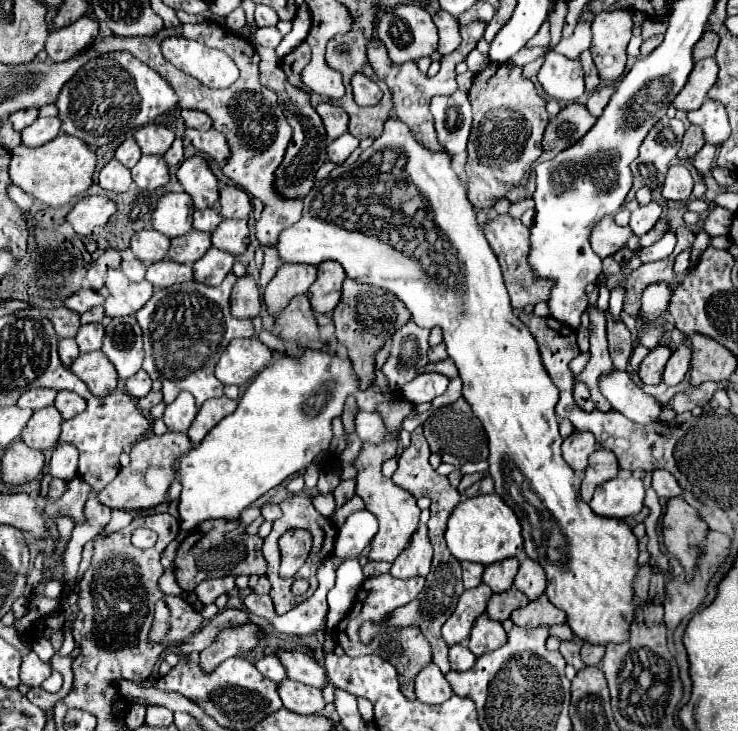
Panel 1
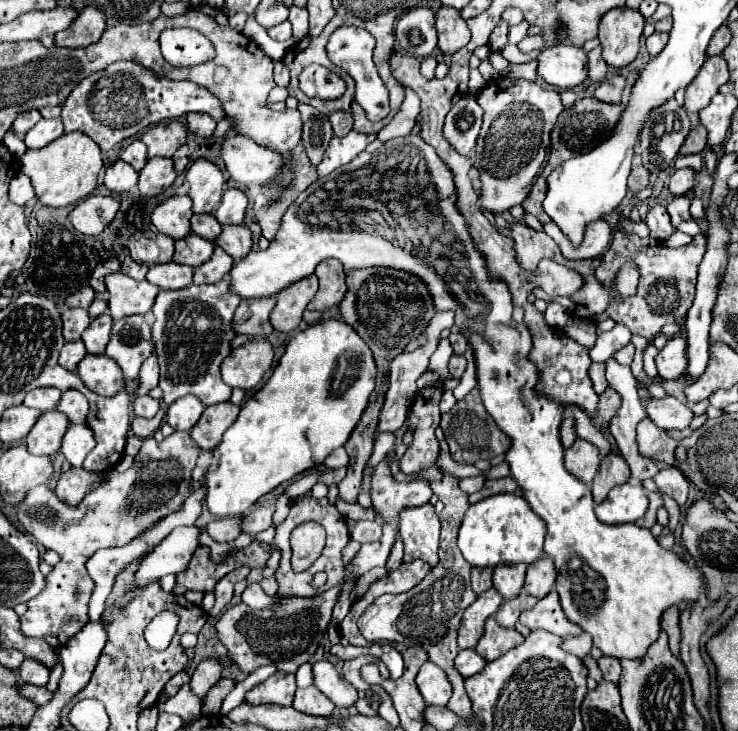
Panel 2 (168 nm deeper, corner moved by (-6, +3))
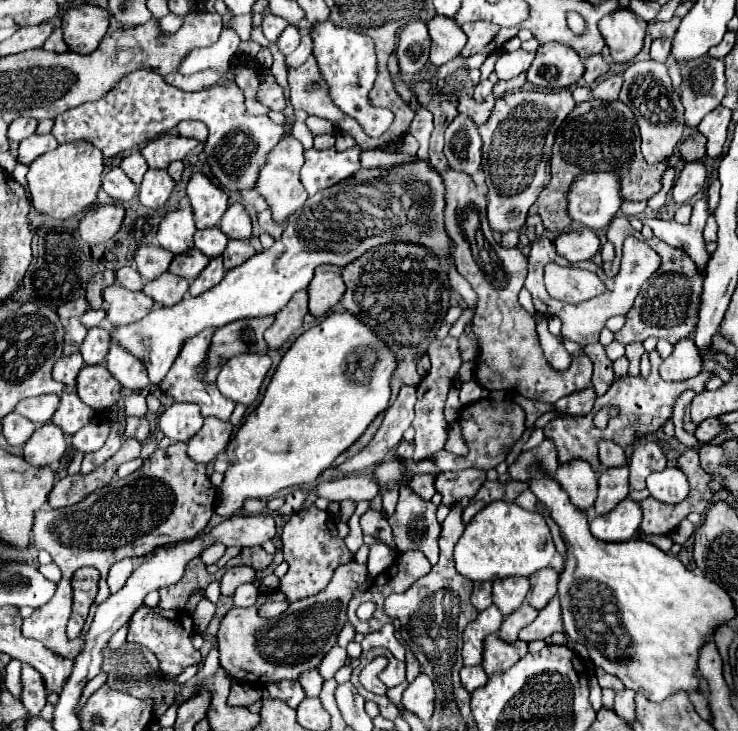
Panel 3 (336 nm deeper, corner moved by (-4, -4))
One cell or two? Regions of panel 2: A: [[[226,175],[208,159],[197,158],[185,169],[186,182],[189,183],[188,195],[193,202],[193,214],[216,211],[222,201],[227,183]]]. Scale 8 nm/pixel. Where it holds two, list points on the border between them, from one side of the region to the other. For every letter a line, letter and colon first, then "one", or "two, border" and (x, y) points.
A: one

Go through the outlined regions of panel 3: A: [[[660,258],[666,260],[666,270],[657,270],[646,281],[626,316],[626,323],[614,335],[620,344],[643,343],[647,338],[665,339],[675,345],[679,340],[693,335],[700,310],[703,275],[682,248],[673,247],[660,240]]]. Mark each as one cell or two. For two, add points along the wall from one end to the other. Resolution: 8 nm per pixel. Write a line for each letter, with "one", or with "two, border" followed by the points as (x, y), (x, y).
A: one

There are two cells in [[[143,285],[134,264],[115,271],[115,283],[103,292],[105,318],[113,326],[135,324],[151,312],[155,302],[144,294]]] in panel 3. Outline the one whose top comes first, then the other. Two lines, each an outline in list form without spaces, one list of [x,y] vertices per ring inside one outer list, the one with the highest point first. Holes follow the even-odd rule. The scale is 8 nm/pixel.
[[[134,264],[117,269],[115,271],[115,283],[132,290],[132,292],[143,291],[144,283]]]
[[[112,283],[103,292],[106,317],[113,326],[132,325],[145,318],[155,303],[143,291],[132,292],[118,283]]]

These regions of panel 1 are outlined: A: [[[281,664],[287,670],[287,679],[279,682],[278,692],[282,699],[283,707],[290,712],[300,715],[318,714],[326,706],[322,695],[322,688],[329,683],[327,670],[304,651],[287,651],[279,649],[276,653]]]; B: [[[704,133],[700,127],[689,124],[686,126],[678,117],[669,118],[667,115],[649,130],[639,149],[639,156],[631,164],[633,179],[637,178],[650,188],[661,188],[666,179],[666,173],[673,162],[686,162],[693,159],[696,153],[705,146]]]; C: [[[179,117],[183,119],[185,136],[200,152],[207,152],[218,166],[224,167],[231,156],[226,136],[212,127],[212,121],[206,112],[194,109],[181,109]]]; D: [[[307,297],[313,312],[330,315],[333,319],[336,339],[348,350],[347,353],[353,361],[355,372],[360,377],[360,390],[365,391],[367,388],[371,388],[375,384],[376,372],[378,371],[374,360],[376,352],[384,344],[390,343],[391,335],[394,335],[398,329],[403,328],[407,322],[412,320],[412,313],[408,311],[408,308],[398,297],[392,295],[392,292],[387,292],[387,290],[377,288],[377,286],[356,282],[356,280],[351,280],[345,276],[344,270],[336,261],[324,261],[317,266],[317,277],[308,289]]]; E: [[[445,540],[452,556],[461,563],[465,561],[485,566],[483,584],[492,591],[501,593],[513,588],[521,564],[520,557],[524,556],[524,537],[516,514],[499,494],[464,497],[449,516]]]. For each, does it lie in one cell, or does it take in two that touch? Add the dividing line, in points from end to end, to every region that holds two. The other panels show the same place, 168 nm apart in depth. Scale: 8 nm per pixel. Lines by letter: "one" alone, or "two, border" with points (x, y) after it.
A: two, border (287, 679), (294, 679), (321, 689)
B: two, border (686, 126), (676, 153), (677, 159)
C: two, border (213, 127), (207, 130), (191, 127), (185, 128)
D: two, border (347, 277), (342, 282), (339, 302), (333, 308), (331, 315)
E: two, border (519, 557), (501, 559), (485, 567)

